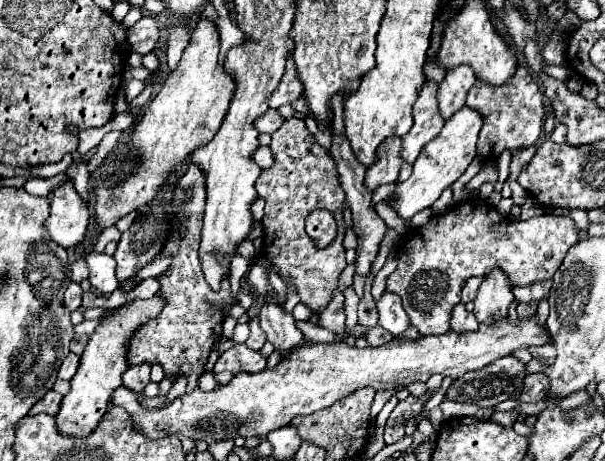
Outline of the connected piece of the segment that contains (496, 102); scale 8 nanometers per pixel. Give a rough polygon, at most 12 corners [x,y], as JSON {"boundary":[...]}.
{"boundary":[[521,66],[505,86],[475,82],[483,162],[535,144],[547,116]]}

